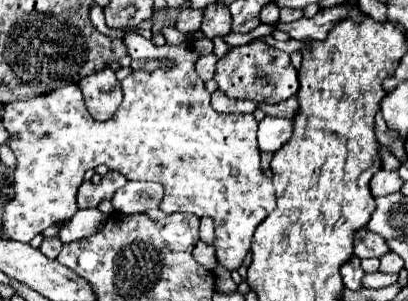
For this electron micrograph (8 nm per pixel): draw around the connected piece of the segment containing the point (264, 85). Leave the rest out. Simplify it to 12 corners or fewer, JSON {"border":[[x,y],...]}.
{"border":[[262,39],[218,59],[226,97],[282,103],[300,87],[290,55]]}

